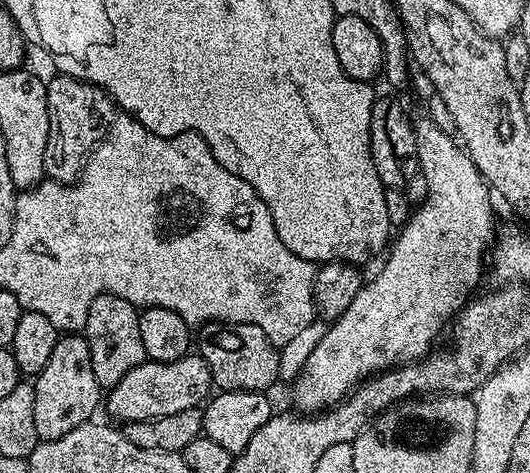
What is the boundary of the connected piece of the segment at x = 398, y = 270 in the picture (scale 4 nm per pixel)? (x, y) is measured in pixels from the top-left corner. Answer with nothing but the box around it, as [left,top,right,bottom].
[290,118,497,414]

